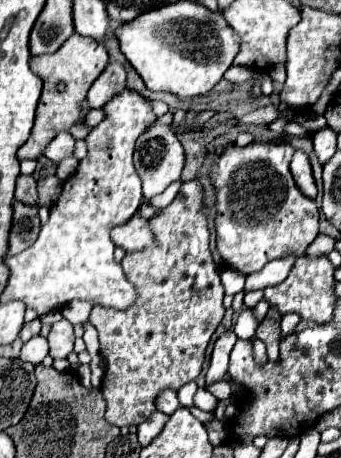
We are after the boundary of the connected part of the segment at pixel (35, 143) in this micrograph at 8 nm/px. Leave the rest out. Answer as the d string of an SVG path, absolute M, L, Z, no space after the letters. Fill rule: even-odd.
M78 33L68 37L56 53L36 55L30 59L30 69L44 81L44 89L38 101L32 135L18 149L18 159L38 159L48 147L48 141L52 141L60 131L68 131L72 125L84 121L82 103L86 101L88 89L100 77L106 65L108 65L106 47L96 41L88 41L88 37L80 37Z

